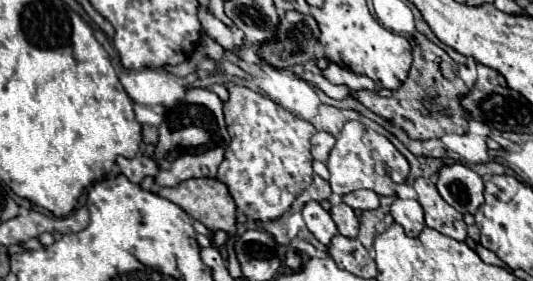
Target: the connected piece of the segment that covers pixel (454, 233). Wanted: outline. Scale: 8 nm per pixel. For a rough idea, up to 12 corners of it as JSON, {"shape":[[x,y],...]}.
{"shape":[[430,179],[414,181],[426,225],[466,241],[466,223]]}

